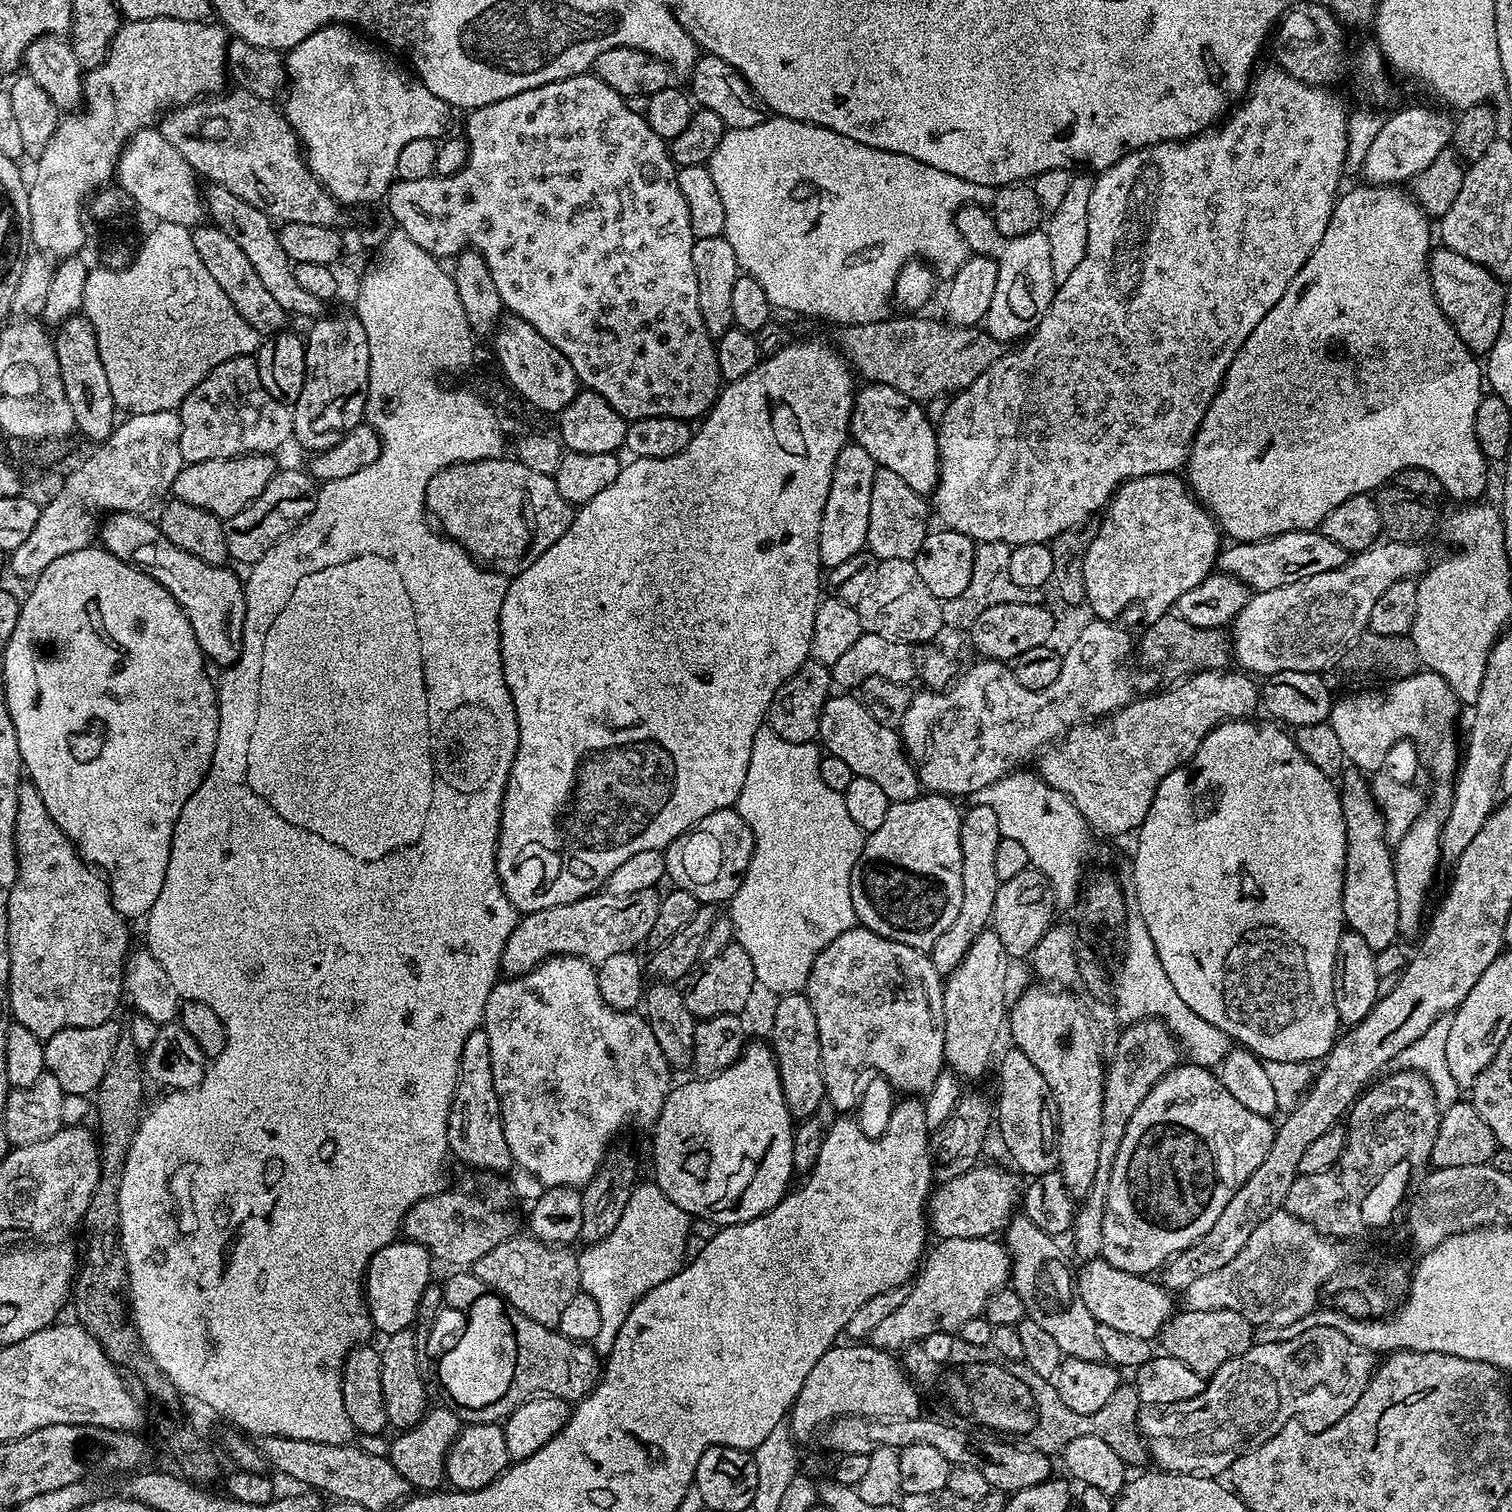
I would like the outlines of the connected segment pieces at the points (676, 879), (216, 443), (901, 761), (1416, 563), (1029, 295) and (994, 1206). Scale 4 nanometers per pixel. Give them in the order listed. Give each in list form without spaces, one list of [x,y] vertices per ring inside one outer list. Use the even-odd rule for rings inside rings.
[[[735,807],[714,810],[714,814],[706,814],[694,827],[688,829],[686,835],[674,838],[667,848],[663,849],[664,870],[667,879],[677,888],[685,888],[701,904],[720,906],[720,903],[731,901],[732,896],[742,886],[742,878],[750,866],[750,858],[754,854],[754,836],[750,826],[736,812]]]
[[[255,355],[239,356],[222,362],[222,366],[214,366],[198,386],[190,388],[182,397],[180,406],[180,437],[178,450],[182,450],[185,464],[194,462],[210,462],[214,458],[234,458],[253,454],[276,454],[287,440],[293,439],[292,410],[289,405],[278,402],[270,390],[262,386],[262,378],[258,374]]]
[[[829,695],[822,706],[818,740],[827,755],[842,758],[850,766],[853,776],[870,778],[870,782],[875,782],[886,793],[889,802],[910,802],[922,795],[920,775],[904,750],[899,731],[893,725],[878,722],[855,695]]]
[[[1385,539],[1373,544],[1364,552],[1349,555],[1340,568],[1326,570],[1326,574],[1314,574],[1314,578],[1302,578],[1302,582],[1278,586],[1278,590],[1266,590],[1249,595],[1246,606],[1230,625],[1235,663],[1241,669],[1260,678],[1267,678],[1286,670],[1323,673],[1327,664],[1332,664],[1335,660],[1337,663],[1364,635],[1370,622],[1370,610],[1374,610],[1374,602],[1382,598],[1387,588],[1394,586],[1394,582],[1416,578],[1428,571],[1430,559],[1428,560],[1428,552],[1424,547],[1423,543],[1407,544]]]
[[[1037,230],[1021,236],[1010,236],[987,255],[998,266],[997,293],[1003,296],[1016,296],[1008,304],[1008,332],[1012,336],[1023,337],[1036,327],[1037,322],[1050,310],[1050,302],[1056,293],[1058,282],[1054,278],[1052,247],[1047,231]]]
[[[977,1166],[966,1174],[958,1174],[958,1178],[950,1178],[933,1187],[926,1205],[929,1229],[942,1240],[992,1238],[1003,1233],[1022,1200],[1022,1184],[1016,1181],[1017,1173],[1012,1172],[1004,1168]]]

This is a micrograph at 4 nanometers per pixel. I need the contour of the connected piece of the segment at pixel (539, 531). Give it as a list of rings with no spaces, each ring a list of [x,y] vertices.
[[[515,458],[495,460],[471,460],[465,464],[452,464],[430,478],[424,495],[425,509],[434,517],[439,531],[471,554],[473,560],[487,566],[491,571],[511,578],[530,562],[538,562],[570,526],[574,515],[573,505],[558,494],[553,477],[538,474],[530,466],[522,466]]]

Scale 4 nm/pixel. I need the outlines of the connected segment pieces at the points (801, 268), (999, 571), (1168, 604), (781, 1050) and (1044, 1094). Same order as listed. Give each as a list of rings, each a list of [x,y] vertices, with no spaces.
[[[777,115],[764,119],[758,126],[727,129],[718,149],[719,160],[720,172],[718,168],[716,185],[722,198],[722,207],[726,209],[724,237],[734,249],[737,269],[745,276],[752,276],[762,285],[773,309],[785,308],[788,312],[801,312],[804,316],[821,316],[824,320],[833,320],[836,326],[869,324],[889,315],[888,300],[890,304],[896,291],[896,275],[900,273],[903,264],[923,258],[934,266],[937,277],[950,278],[968,261],[970,244],[960,235],[956,225],[956,212],[964,205],[973,203],[974,186],[962,178],[954,178],[954,174],[942,174],[942,170],[934,170],[934,166],[926,166],[926,162],[906,158],[906,154],[894,154],[878,150],[874,146],[866,146],[862,142],[854,142],[854,138],[846,138],[829,128],[819,128],[816,124]]]
[[[980,542],[977,543],[976,553],[974,554],[974,574],[970,574],[970,583],[966,585],[966,590],[958,594],[958,598],[950,598],[941,603],[942,618],[944,628],[960,628],[966,630],[986,610],[986,606],[998,606],[1002,602],[1018,602],[1019,604],[1038,604],[1041,603],[1042,595],[1039,588],[1023,588],[1010,578],[1010,554],[1013,545],[1003,544],[1002,542]]]
[[[1163,472],[1128,480],[1112,495],[1108,507],[1103,509],[1103,516],[1100,529],[1091,533],[1084,555],[1084,599],[1087,607],[1092,607],[1091,615],[1097,620],[1119,621],[1119,616],[1131,604],[1140,604],[1145,621],[1162,618],[1175,609],[1182,594],[1194,590],[1198,582],[1211,576],[1216,568],[1216,558],[1222,547],[1222,533],[1212,513],[1192,495],[1192,489],[1183,475]]]
[[[790,992],[779,997],[772,1012],[772,1040],[770,1047],[776,1059],[778,1078],[788,1112],[793,1118],[815,1116],[825,1103],[824,1075],[820,1069],[820,1043],[818,1022],[814,1022],[814,1010],[810,1010],[807,995]]]
[[[1020,1048],[1009,1049],[1000,1060],[1000,1097],[994,1100],[994,1120],[998,1128],[1000,1124],[1000,1140],[1009,1158],[1017,1164],[1015,1167],[1025,1172],[1025,1177],[1057,1171],[1056,1110],[1052,1091],[1046,1086],[1046,1078],[1038,1074],[1034,1062],[1030,1062]]]

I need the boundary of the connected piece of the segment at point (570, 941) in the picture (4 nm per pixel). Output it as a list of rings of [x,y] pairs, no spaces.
[[[656,888],[638,890],[638,894],[610,894],[604,890],[562,906],[521,915],[516,929],[506,938],[499,967],[505,968],[509,977],[514,977],[538,967],[551,956],[577,956],[595,966],[614,954],[639,949],[639,944],[647,941],[652,933],[660,898],[661,893]]]

